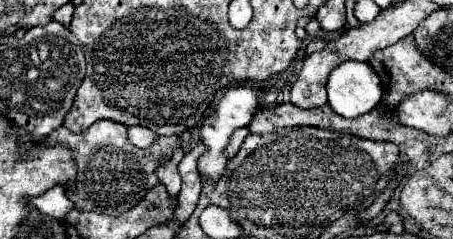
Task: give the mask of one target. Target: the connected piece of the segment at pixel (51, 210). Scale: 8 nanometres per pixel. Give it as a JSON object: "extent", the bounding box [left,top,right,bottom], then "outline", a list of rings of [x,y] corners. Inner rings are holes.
{"extent":[25,184,73,220],"outline":[[[59,184],[53,186],[53,188],[49,188],[47,192],[43,192],[37,198],[31,198],[29,196],[25,200],[27,200],[27,204],[35,204],[39,208],[39,212],[43,212],[47,216],[53,216],[57,220],[63,220],[65,214],[69,212],[69,208],[73,208],[73,204],[65,196],[63,186],[59,186]]]}

